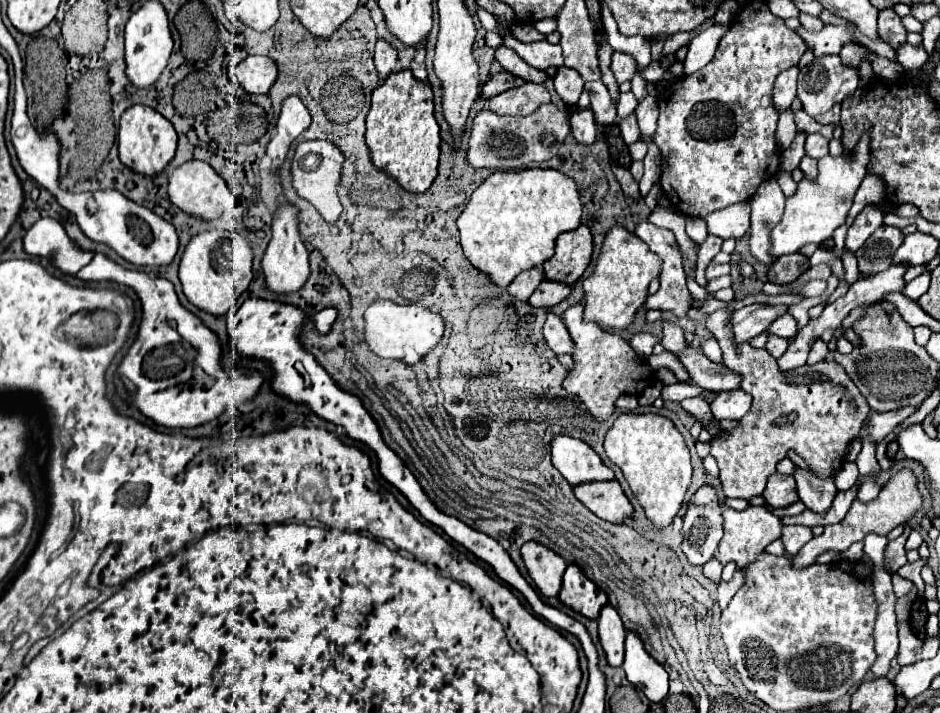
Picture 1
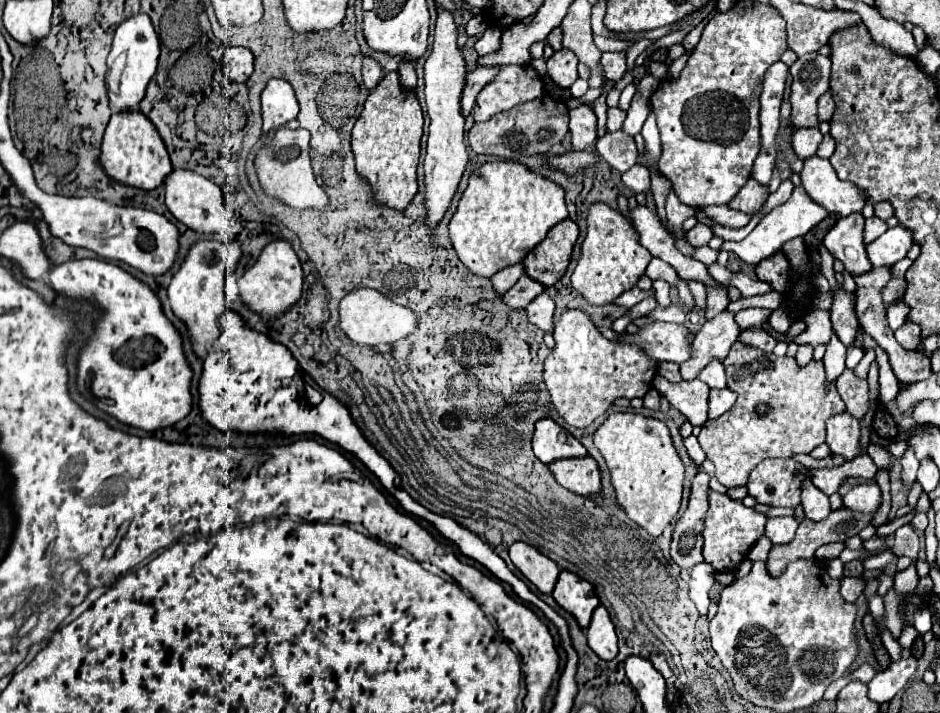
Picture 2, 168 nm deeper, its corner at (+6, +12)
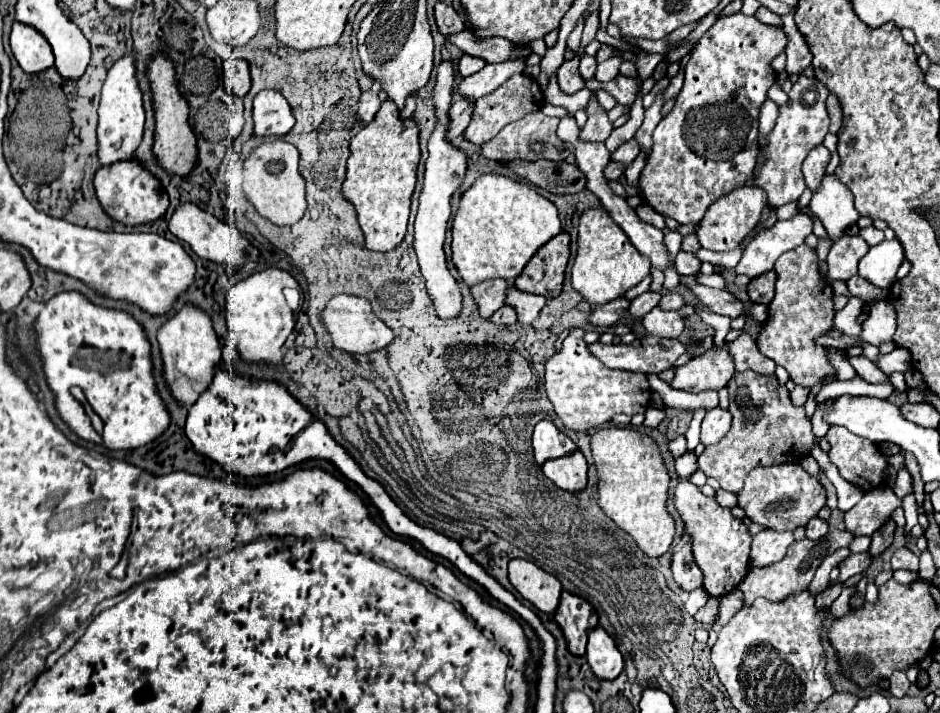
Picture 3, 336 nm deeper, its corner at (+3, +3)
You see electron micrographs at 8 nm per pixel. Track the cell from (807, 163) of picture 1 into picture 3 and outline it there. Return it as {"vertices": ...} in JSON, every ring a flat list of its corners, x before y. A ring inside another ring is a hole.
{"vertices":[[826,175,820,191,812,195,810,211,822,221,832,241,844,235,844,229,858,221,858,211,852,203,852,193,834,175]]}

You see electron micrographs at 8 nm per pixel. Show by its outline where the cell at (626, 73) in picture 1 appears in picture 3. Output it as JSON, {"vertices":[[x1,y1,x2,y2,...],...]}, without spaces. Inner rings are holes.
{"vertices":[[618,75,616,79,612,79,612,81,608,81,607,83,601,83,595,78,592,78,586,81,585,86,592,92,600,89,606,90,620,105,632,107,632,103,636,101,638,89,640,89,640,81,636,77]]}

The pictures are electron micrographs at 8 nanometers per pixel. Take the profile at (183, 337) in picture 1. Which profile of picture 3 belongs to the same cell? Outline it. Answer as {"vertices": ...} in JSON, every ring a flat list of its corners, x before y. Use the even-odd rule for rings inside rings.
{"vertices":[[72,291,52,297,38,313,32,329,36,333,36,355,54,395,54,407,80,439,104,445,110,451,130,451,154,441,168,429,170,415,156,393,150,343,128,313,92,305,84,295],[74,385,82,387,87,402,104,421,102,433,92,429,81,403,70,395]]}

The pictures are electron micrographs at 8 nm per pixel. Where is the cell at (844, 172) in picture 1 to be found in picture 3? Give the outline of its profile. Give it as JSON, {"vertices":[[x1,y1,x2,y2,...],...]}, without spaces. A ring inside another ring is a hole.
{"vertices":[[798,213,792,219,776,221,776,225,768,231,760,231,756,239,752,239,740,263,736,265,736,275,748,275,750,279,772,271,774,261,804,243,804,239,812,233,812,219,806,213]]}

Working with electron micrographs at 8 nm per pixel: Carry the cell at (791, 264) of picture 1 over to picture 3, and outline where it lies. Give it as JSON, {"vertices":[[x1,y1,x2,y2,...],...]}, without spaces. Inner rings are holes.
{"vertices":[[768,271,748,283,748,297,752,303,764,303,768,305,774,297,774,283,776,283,776,273]]}

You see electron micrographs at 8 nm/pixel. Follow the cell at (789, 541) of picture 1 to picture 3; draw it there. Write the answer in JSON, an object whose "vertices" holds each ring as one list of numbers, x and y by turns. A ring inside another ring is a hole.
{"vertices":[[760,531,752,537,752,551,750,551,750,567,766,567,778,563,784,555,788,545,794,541,790,531]]}

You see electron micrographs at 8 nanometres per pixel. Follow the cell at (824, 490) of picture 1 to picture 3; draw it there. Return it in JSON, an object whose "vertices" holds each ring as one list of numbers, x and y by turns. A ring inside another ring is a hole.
{"vertices":[[812,519,808,525,806,525,806,537,812,539,812,541,820,541,824,535,828,533,828,523,822,521,822,519]]}

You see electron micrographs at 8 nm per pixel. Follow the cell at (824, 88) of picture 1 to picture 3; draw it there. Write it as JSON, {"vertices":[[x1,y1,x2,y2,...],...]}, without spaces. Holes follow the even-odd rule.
{"vertices":[[800,75,788,93,790,97,788,103,778,107,780,115,774,129,764,139,758,137,758,145,764,153,764,165,760,169,754,169,752,183,762,187,768,193,768,203,774,209,790,201,796,201,806,189,804,175,802,175,802,161,814,147,822,145,828,133,828,125,830,125,830,117,826,111,828,93,830,91,824,85,820,85,814,77,808,79]]}

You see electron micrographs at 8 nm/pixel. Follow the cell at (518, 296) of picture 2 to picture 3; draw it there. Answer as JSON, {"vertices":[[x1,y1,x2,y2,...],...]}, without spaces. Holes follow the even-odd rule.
{"vertices":[[504,305,490,317,490,321,496,323,496,325,514,325,516,323,516,313,512,311,512,307]]}

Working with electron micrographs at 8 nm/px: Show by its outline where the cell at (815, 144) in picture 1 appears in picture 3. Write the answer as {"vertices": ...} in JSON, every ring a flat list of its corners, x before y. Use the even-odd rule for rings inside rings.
{"vertices":[[822,145,822,147,816,147,808,153,804,165,802,165,802,173,806,177,806,187,810,191,818,191,820,187,820,181,822,177,826,175,826,165,830,161,830,151]]}

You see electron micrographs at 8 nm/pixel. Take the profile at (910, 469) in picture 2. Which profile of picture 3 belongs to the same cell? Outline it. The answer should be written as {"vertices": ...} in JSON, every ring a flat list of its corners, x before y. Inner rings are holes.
{"vertices":[[914,495,904,497,904,515,906,515,906,529,910,531,918,523,918,511,916,511,916,499]]}

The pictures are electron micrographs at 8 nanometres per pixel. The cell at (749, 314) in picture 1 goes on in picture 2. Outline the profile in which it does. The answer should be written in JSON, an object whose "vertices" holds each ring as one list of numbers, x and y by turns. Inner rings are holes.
{"vertices":[[723,310,715,318,707,320,703,330,695,336,695,356,681,364,683,380,693,380,711,358,723,360,739,334,741,328,735,322,735,314,729,310]]}

